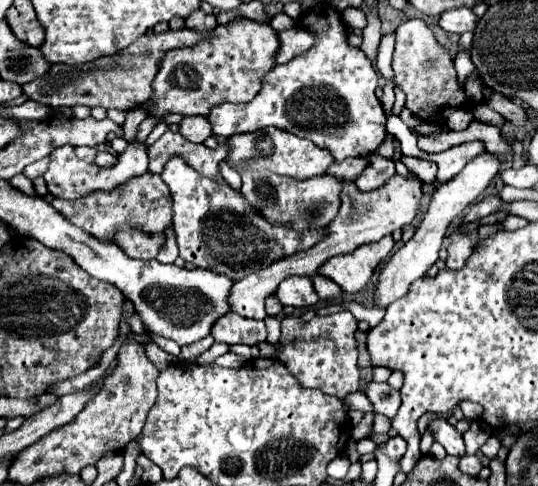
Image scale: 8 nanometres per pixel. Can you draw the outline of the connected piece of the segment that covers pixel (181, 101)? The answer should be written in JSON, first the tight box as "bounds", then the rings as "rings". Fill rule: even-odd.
{"bounds":[152,16,278,118],"rings":[[[236,16],[226,26],[218,26],[216,34],[208,42],[198,42],[190,48],[172,50],[160,62],[160,74],[156,74],[152,116],[164,118],[166,114],[202,114],[208,116],[208,106],[220,102],[248,102],[260,90],[264,74],[274,66],[278,52],[278,38],[270,24],[260,24],[250,18]],[[234,60],[240,60],[234,62]]]}

